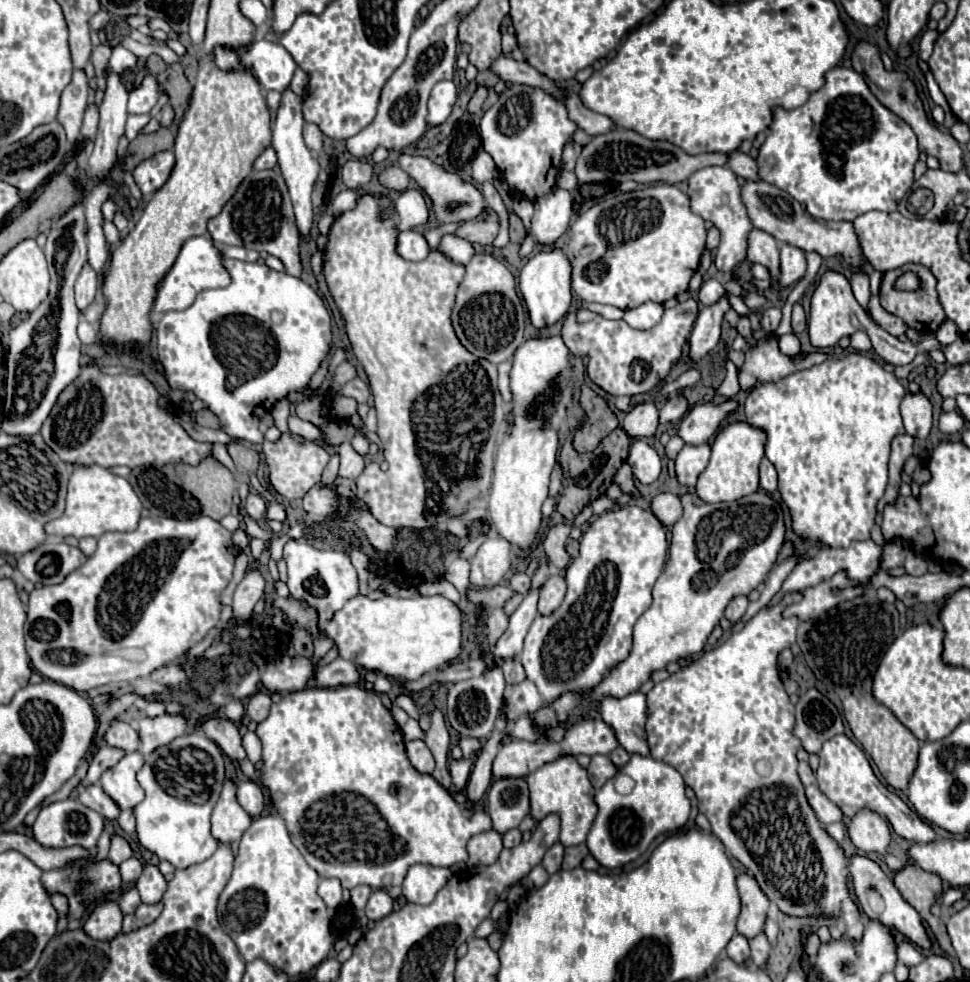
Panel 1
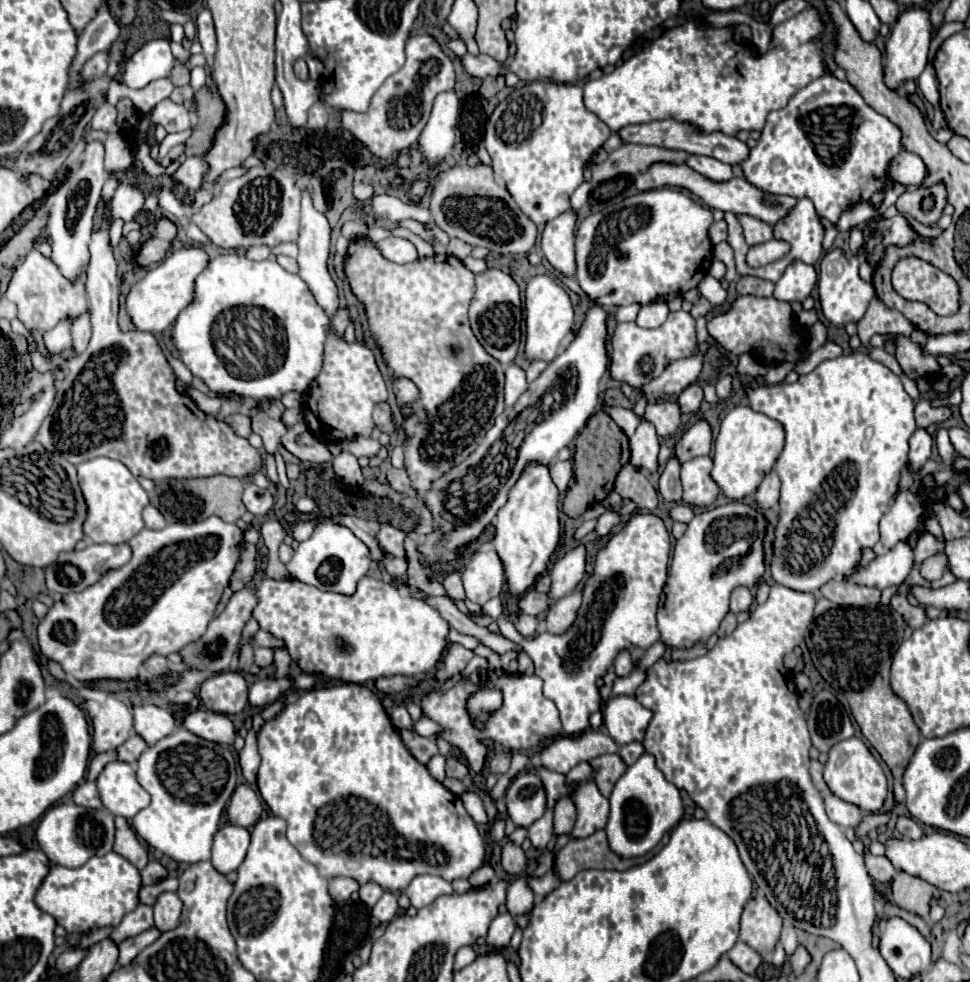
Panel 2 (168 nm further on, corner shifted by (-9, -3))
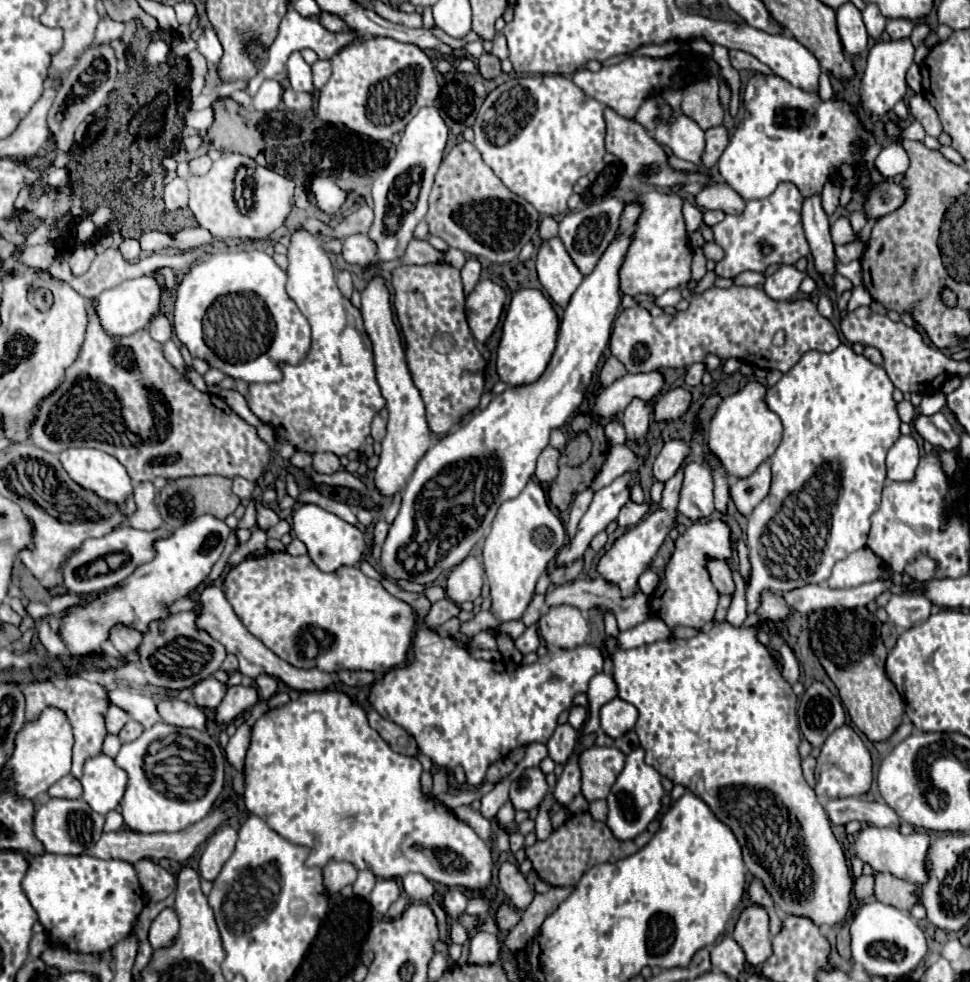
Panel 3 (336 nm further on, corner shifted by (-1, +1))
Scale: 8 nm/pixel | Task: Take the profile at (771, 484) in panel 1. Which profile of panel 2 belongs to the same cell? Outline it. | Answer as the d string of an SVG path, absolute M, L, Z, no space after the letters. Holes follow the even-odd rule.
M770 471L756 491L756 501L760 507L766 509L778 505L778 497L780 497L780 477L776 471Z

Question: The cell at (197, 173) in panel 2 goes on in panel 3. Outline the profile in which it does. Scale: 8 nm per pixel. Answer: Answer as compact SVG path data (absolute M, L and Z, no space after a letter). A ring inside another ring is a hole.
M202 155L202 157L190 161L190 171L192 171L192 175L204 175L210 169L210 165L212 165L212 159L208 155Z

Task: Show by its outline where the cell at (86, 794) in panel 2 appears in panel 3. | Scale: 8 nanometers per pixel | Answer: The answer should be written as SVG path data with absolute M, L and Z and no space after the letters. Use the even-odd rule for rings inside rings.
M66 775L60 781L56 781L56 785L52 785L52 789L48 789L50 797L62 797L62 799L80 799L82 795L82 785L76 777Z

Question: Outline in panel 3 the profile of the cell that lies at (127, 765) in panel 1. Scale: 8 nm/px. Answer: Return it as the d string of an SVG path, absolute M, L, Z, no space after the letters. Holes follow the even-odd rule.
M100 753L86 761L82 783L82 799L100 815L116 809L124 797L128 775L112 757Z

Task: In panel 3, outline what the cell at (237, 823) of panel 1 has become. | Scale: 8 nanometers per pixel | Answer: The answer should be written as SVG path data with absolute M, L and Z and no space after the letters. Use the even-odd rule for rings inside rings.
M222 825L214 835L210 835L200 863L198 863L198 873L206 881L214 881L224 867L224 863L230 859L236 843L236 831L230 825Z

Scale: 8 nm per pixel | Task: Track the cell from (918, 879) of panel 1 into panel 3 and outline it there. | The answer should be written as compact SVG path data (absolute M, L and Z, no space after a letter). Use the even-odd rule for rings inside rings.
M876 873L874 875L874 897L896 909L908 911L918 903L918 887L904 879L898 879L890 873Z

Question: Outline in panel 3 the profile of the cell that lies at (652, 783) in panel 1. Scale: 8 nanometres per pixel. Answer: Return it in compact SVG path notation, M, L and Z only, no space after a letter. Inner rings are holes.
M636 747L626 757L626 765L608 795L608 821L606 823L612 829L612 833L622 841L634 839L636 835L640 835L648 827L648 823L658 815L662 795L664 795L664 789L660 787L660 773L644 763L644 749Z

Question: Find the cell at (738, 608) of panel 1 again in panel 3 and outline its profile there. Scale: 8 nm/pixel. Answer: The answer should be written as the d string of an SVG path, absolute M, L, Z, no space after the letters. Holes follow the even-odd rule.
M708 557L708 573L710 573L710 581L714 583L718 593L734 593L732 573L730 573L730 567L726 561Z

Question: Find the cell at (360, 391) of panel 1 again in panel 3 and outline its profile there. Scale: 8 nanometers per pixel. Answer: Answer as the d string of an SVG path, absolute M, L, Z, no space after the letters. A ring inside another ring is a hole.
M382 409L380 413L376 413L376 417L372 419L372 439L374 441L382 441L384 439L386 421L388 421L388 411L386 409Z

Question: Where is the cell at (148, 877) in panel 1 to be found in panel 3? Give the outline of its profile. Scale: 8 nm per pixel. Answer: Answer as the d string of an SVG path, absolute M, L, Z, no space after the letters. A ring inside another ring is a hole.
M170 907L162 909L162 913L152 921L148 931L148 941L152 949L162 949L164 945L172 945L172 941L176 941L178 937L178 929L180 929L180 923L174 909Z

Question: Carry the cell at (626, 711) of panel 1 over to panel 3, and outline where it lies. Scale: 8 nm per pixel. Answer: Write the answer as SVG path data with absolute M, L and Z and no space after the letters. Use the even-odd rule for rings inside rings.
M614 697L600 709L600 727L612 739L618 739L630 729L634 729L636 719L638 719L636 707L622 701L620 697Z

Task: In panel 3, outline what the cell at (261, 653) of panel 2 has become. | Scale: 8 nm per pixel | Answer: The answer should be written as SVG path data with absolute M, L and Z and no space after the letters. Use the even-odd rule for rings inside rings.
M270 551L262 557L246 557L242 563L230 567L224 575L222 589L244 627L280 659L298 669L318 667L326 673L340 669L386 673L406 661L412 645L416 625L414 609L406 601L390 595L380 581L366 577L358 567L344 565L336 573L324 573L312 565L308 555L294 557L286 551Z

